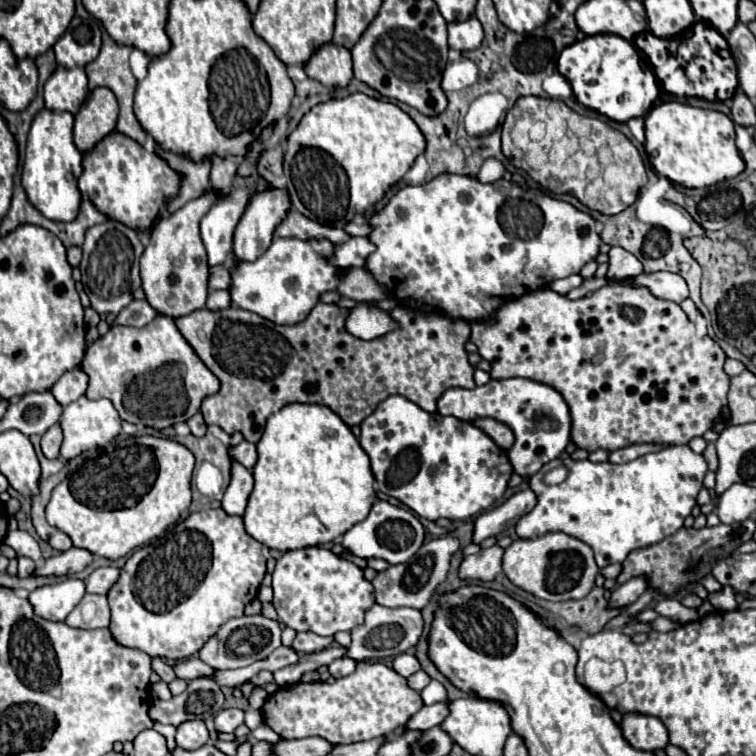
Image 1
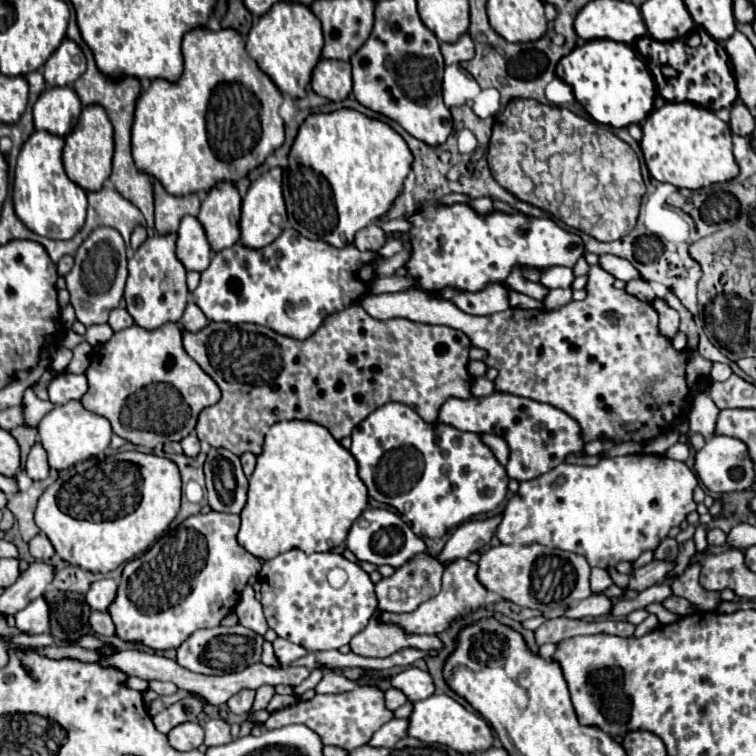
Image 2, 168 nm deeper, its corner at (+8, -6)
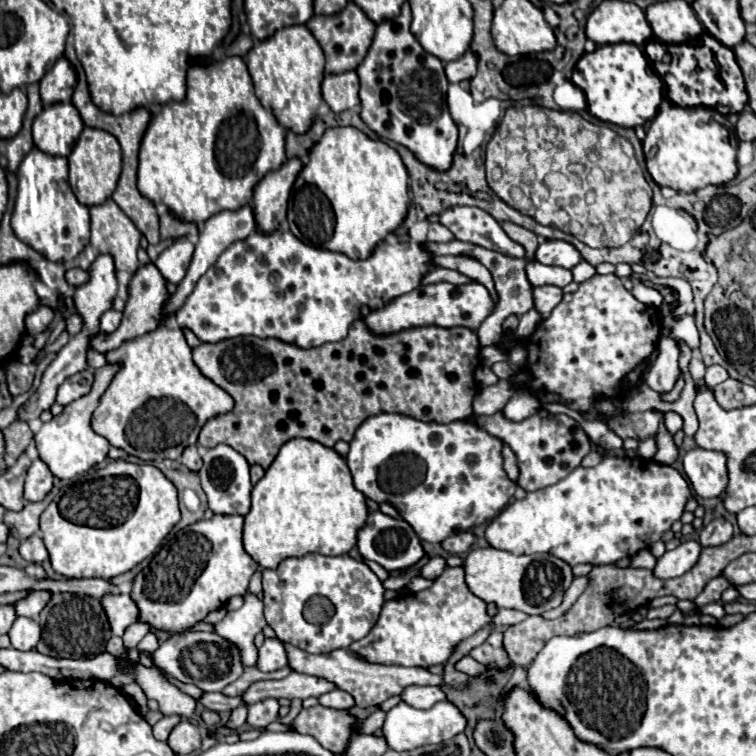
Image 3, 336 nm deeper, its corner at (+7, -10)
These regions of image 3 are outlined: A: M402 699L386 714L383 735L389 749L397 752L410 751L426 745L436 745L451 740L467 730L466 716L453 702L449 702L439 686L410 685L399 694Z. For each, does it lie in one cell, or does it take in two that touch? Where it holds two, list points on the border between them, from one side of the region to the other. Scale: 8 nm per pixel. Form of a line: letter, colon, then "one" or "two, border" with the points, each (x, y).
A: two, border (446, 699), (436, 701), (426, 709), (413, 707), (402, 701)

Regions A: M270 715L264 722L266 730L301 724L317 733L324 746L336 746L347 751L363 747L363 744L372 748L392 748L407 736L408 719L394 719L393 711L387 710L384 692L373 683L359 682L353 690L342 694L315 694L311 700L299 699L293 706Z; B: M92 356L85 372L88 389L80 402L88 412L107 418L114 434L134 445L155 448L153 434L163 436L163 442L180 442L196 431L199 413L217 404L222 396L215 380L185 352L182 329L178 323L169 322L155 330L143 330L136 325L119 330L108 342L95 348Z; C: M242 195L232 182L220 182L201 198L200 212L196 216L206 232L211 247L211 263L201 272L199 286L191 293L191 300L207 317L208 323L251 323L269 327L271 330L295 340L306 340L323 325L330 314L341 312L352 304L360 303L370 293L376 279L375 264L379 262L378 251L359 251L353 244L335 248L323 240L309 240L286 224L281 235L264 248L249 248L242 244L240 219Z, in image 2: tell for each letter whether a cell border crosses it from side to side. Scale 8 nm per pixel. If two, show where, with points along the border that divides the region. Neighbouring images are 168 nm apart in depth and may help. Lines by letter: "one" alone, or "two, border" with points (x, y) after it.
A: two, border (393, 719), (386, 721), (369, 738), (368, 743)
B: one
C: two, border (239, 242), (235, 241), (228, 247), (212, 253)

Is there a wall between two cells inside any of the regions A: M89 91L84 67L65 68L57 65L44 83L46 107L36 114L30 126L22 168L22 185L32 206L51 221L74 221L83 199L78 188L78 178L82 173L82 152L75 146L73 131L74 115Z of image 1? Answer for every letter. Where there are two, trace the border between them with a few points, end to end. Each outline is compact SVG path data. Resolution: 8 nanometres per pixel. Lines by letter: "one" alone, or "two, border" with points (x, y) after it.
A: two, border (46, 107), (54, 111), (69, 111), (73, 115)

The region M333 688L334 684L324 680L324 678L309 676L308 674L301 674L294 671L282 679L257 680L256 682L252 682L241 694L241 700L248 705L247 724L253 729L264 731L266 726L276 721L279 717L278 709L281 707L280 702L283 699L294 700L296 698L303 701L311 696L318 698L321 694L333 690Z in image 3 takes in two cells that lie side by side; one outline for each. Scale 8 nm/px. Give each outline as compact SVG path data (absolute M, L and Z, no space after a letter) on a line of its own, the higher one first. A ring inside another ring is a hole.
M293 671L289 676L282 679L252 682L242 692L241 700L247 705L268 698L274 698L280 702L285 698L288 700L296 698L303 701L311 696L318 698L321 694L333 690L333 688L334 684L324 680L324 678Z
M274 698L260 700L248 705L247 724L253 729L264 731L265 727L279 717L280 701Z

